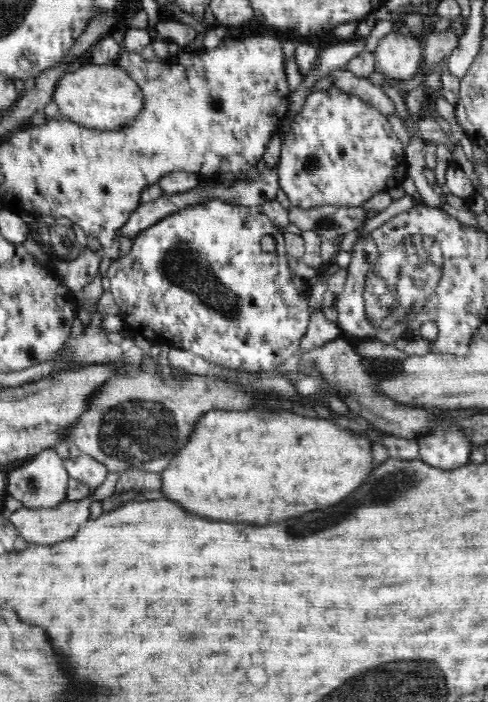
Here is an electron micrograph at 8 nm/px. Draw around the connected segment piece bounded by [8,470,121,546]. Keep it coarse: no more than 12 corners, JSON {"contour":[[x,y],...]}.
{"contour":[[120,472],[86,498],[54,508],[23,506],[8,519],[28,544],[73,538],[93,501],[112,498]]}

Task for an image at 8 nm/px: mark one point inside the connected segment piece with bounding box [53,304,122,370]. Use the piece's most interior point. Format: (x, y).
(92, 346)

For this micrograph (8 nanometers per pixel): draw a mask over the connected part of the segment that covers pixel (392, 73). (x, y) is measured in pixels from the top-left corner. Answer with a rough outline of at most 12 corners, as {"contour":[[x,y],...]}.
{"contour":[[387,33],[375,48],[375,72],[396,81],[421,72],[422,46]]}

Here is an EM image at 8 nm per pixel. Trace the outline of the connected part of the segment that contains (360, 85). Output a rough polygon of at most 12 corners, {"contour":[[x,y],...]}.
{"contour":[[343,68],[328,77],[334,87],[370,103],[387,118],[394,102],[368,76]]}

